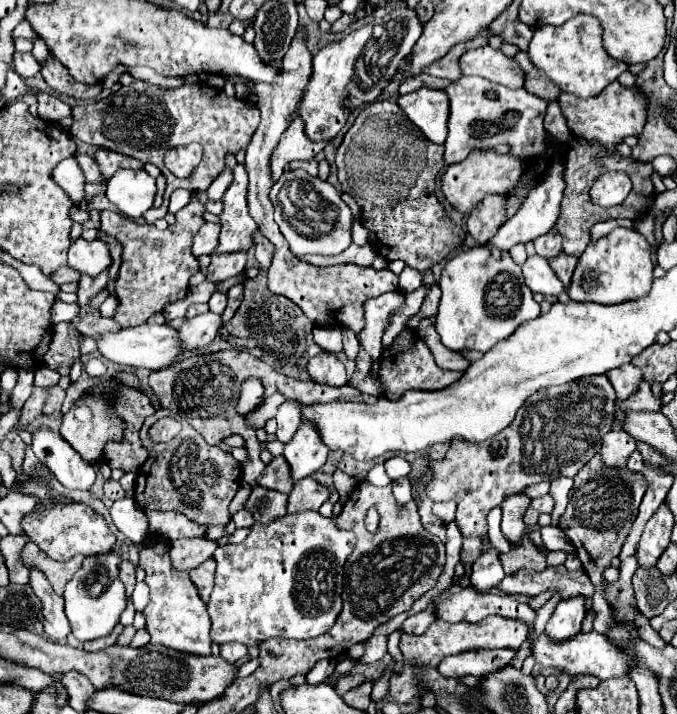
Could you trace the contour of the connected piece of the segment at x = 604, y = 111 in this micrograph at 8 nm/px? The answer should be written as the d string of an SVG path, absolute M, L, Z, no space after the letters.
M611 82L603 88L601 94L593 98L577 98L569 96L569 92L561 92L559 106L567 118L567 124L575 136L581 136L589 142L603 144L609 152L615 152L615 144L625 136L639 136L645 126L645 98L635 88L625 88L619 82Z

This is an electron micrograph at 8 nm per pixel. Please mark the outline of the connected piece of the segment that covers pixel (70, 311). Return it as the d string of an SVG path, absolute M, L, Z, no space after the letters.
M55 300L53 302L53 316L51 316L53 324L73 320L77 314L79 314L79 306L77 304L65 304L61 300Z

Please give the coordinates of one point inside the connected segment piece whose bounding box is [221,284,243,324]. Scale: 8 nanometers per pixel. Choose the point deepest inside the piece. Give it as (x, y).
(235, 295)

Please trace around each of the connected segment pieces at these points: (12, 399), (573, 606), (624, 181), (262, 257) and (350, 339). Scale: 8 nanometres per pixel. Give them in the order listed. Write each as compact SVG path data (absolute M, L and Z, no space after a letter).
M17 368L17 384L9 396L9 410L21 410L25 400L31 396L31 390L33 390L33 374L35 370L29 370L29 368Z
M575 596L569 600L561 600L557 604L545 628L545 634L551 642L565 642L581 632L581 622L587 614L583 602L585 602L583 596Z
M605 172L595 180L595 184L589 190L589 196L593 204L611 208L621 204L629 192L631 192L631 180L625 172Z
M253 232L253 244L255 244L255 258L261 264L261 268L271 266L271 256L273 256L273 244L261 236L261 232Z
M343 330L343 344L345 344L345 354L349 360L355 360L359 354L359 340L351 330Z

